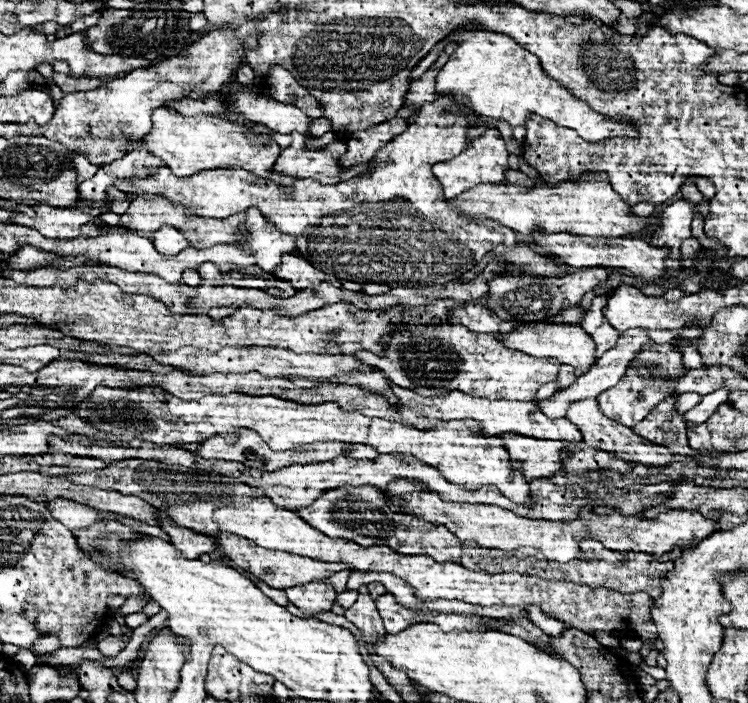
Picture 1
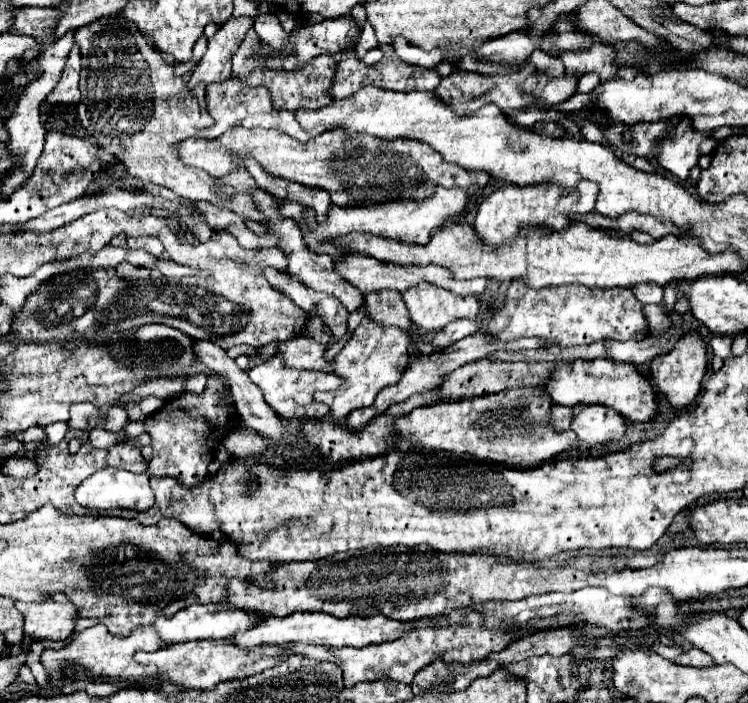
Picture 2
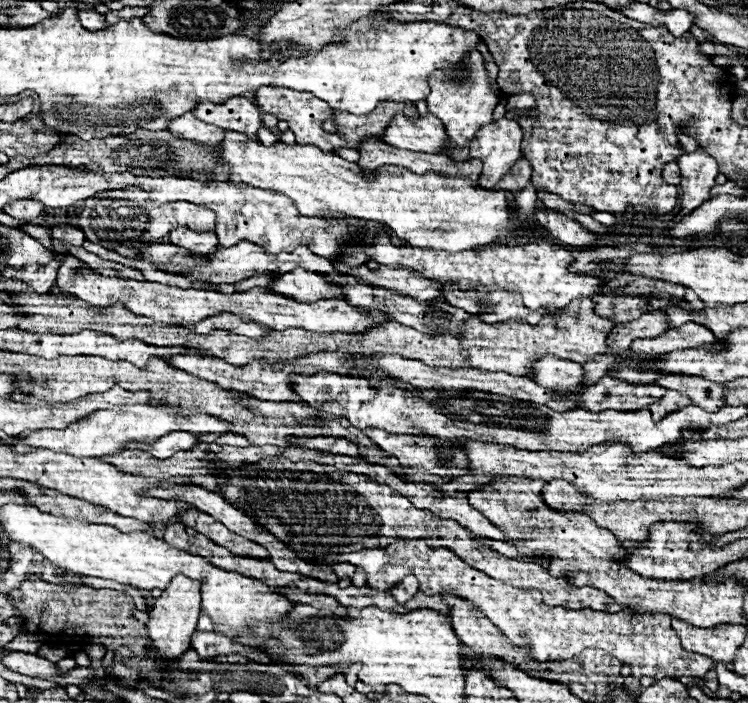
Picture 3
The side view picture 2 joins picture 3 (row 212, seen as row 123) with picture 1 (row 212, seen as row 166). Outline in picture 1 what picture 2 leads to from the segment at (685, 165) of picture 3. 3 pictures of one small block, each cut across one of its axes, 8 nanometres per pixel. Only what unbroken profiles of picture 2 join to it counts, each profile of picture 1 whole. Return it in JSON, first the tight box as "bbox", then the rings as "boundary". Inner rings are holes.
{"bbox":[652,200,694,250],"boundary":[[[678,200],[672,206],[668,206],[658,220],[658,228],[652,236],[652,246],[680,250],[680,244],[686,238],[692,238],[690,232],[690,224],[694,216],[692,208],[694,206],[686,200]]]}

